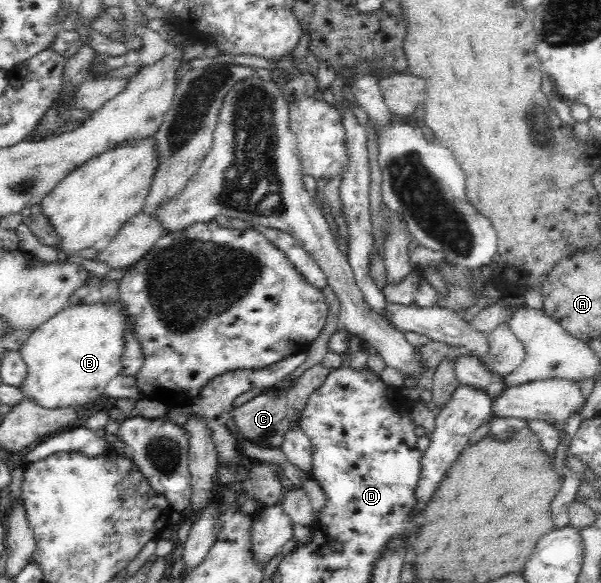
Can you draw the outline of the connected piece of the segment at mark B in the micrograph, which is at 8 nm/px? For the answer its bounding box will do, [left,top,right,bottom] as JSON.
[19,304,124,408]

